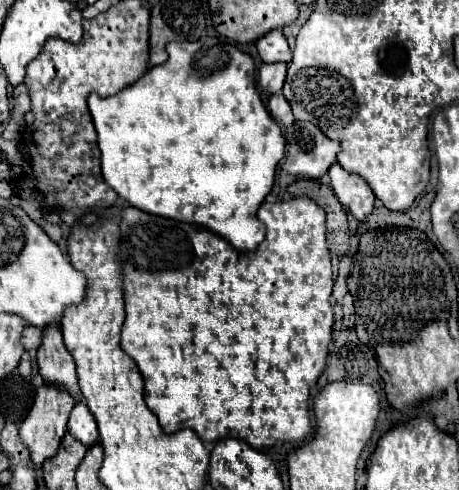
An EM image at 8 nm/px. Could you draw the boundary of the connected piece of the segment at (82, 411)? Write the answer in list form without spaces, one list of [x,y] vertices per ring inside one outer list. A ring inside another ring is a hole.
[[[85,401],[75,403],[75,407],[73,407],[71,415],[69,415],[67,429],[75,439],[85,443],[87,447],[95,445],[97,439],[99,439],[99,433],[97,433],[97,427],[95,427],[95,417],[91,415]]]

